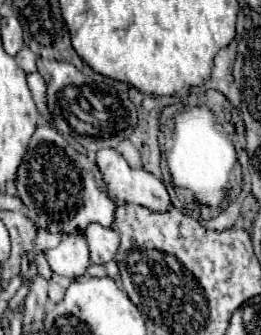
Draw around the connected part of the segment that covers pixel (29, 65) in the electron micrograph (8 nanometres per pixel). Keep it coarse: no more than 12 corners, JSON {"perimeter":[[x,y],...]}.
{"perimeter":[[24,47],[16,61],[26,73],[36,73],[38,55]]}

